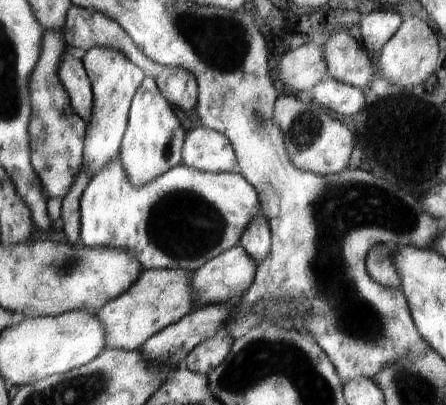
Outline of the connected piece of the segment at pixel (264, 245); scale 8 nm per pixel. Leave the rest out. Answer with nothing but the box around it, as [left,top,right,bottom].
[239,211,271,263]

